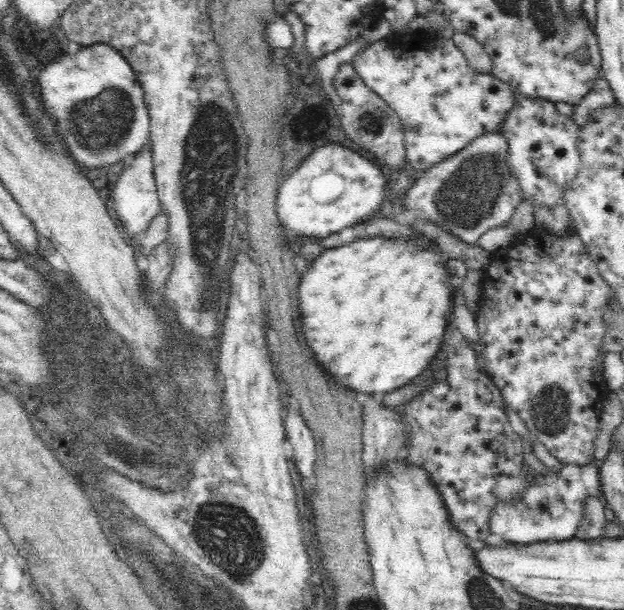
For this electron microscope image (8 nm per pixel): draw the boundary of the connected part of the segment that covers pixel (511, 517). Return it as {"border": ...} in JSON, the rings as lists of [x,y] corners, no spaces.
{"border":[[[589,463],[575,467],[564,465],[560,473],[551,472],[547,476],[531,473],[533,480],[539,476],[539,483],[527,491],[524,501],[513,505],[499,505],[493,519],[491,531],[495,538],[513,543],[563,545],[575,541],[579,529],[586,518],[587,503],[591,499],[603,499],[599,463]]]}

